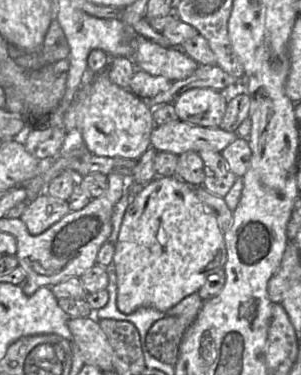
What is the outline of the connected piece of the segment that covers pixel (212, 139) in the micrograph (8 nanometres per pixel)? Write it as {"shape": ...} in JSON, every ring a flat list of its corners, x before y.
{"shape":[[183,121,157,125,150,136,151,148,157,152,180,155,203,150,221,153,239,136,220,127,206,128]]}

